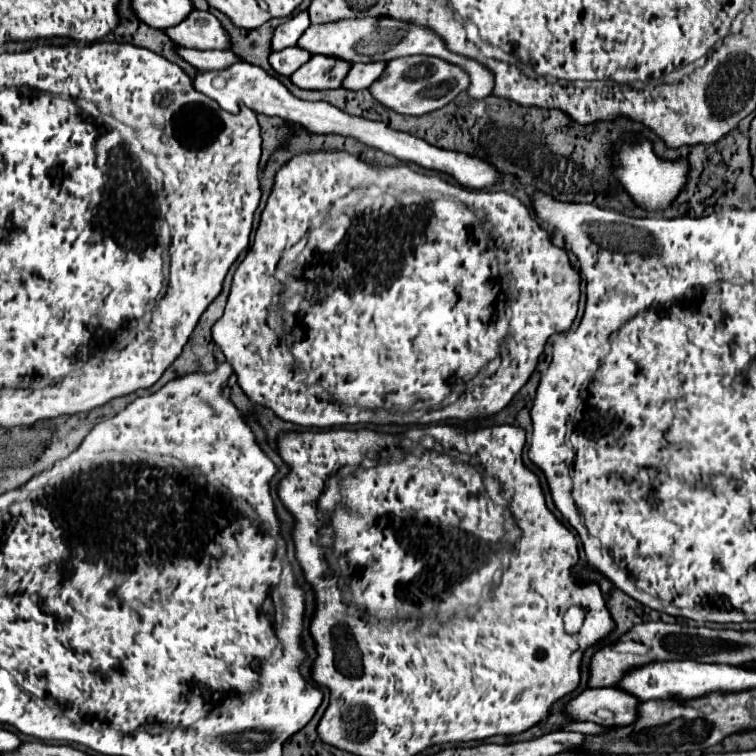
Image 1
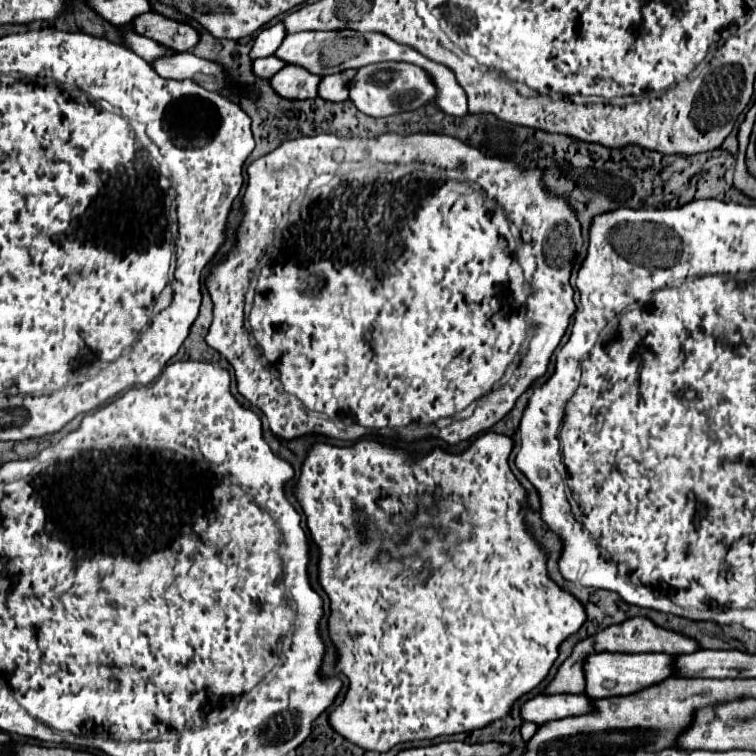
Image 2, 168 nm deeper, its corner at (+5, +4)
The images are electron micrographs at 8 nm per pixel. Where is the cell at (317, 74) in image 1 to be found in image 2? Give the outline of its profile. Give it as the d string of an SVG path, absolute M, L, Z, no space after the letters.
M284 66L270 78L272 90L284 100L316 98L320 76L306 72L300 66Z

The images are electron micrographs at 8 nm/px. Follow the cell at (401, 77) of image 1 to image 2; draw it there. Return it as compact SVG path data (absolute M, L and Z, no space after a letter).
M380 62L380 64L370 64L360 70L356 70L352 84L348 84L348 98L356 108L372 118L382 118L406 110L416 110L430 102L436 94L436 88L430 80L430 76L412 64L402 64L402 62Z

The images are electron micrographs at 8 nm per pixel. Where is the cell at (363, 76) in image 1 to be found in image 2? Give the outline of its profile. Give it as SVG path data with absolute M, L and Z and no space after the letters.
M348 70L348 72L338 72L338 74L324 76L320 80L318 98L328 100L328 102L344 102L348 98L348 84L350 84L354 72L356 70Z

